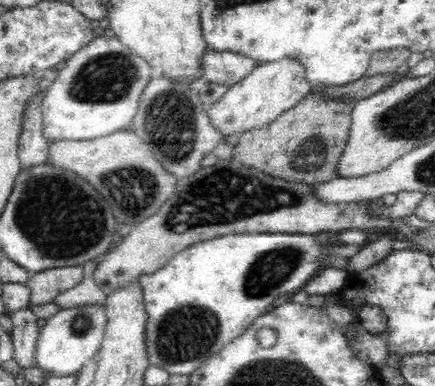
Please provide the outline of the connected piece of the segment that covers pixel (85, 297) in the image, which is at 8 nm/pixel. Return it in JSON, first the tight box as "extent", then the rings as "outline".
{"extent":[54,259,108,309],"outline":[[[97,259],[87,260],[80,265],[83,270],[81,282],[73,288],[65,290],[58,294],[54,303],[58,304],[60,309],[69,309],[70,307],[85,307],[87,305],[98,304],[105,308],[108,294],[99,289],[93,278],[93,270]]]}

